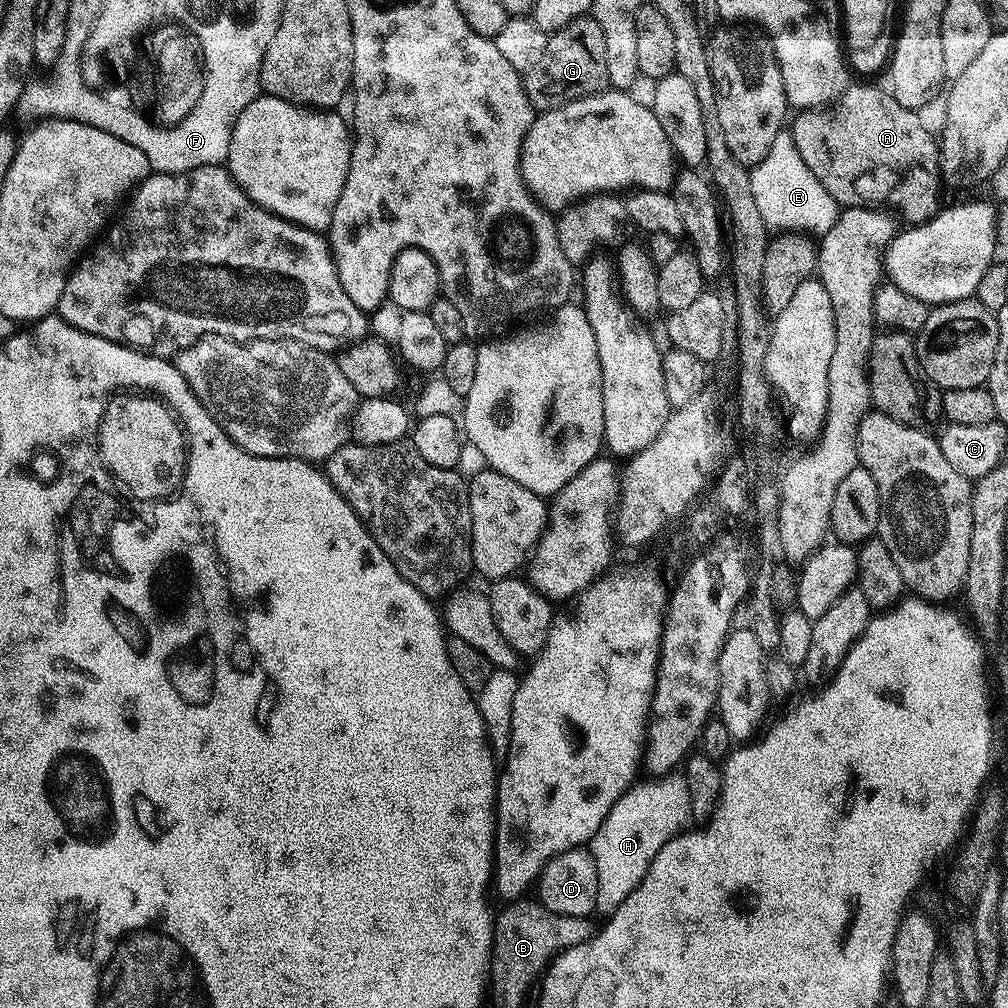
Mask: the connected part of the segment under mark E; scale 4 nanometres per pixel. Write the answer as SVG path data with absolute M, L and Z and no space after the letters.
M782 130L777 134L774 142L770 142L766 158L762 158L751 173L754 203L770 230L780 234L811 234L820 238L834 226L838 215L836 199L829 194L826 186L822 186L822 182L818 182L818 178L814 178L814 174L810 174L810 166L802 162L802 154L798 154L794 146L791 131Z

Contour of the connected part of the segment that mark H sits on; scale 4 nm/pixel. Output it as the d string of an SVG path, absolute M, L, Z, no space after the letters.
M669 774L647 782L649 784L633 783L620 795L590 841L594 870L598 872L596 906L601 913L612 913L630 898L647 874L650 862L654 862L658 850L685 831L687 824L684 823L689 823L692 814L690 790L683 775Z

